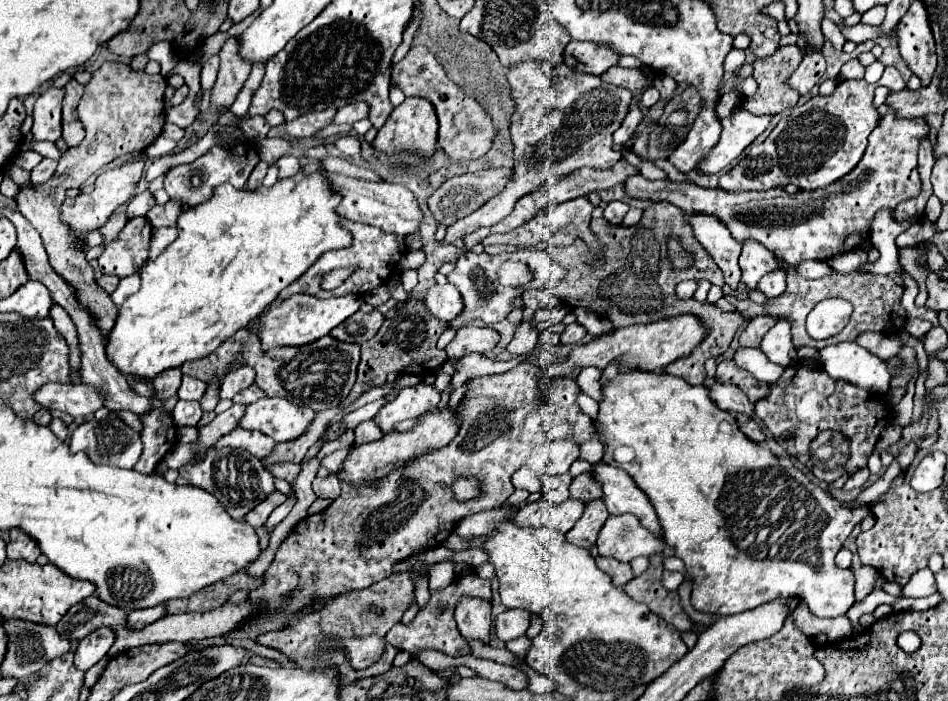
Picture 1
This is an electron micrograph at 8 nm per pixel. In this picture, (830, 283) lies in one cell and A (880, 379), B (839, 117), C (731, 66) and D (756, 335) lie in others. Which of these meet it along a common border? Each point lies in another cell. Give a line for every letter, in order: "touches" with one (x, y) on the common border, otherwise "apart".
A: touches (836, 343)
B: apart
C: apart
D: touches (774, 314)

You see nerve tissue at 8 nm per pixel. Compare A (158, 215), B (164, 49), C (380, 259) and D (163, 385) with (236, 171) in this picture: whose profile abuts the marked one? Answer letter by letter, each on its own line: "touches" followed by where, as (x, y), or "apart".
A: touches (179, 202)
B: apart
C: apart
D: apart

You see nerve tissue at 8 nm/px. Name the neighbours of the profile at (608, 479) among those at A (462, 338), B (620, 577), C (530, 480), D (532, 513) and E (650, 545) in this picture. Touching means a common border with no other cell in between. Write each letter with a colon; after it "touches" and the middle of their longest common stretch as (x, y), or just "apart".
A: apart
B: apart
C: apart
D: apart
E: touches (638, 521)

